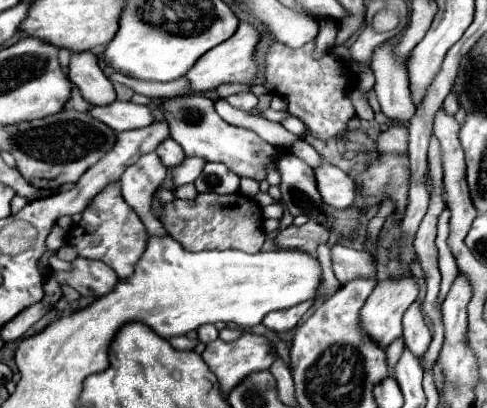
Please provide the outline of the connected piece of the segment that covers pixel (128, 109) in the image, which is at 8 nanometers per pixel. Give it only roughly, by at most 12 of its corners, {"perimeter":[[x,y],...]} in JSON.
{"perimeter":[[113,101],[89,115],[115,131],[147,127],[151,107]]}

